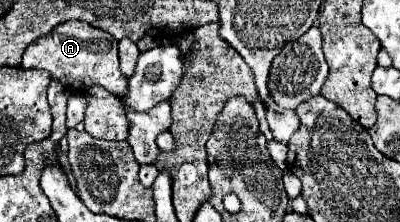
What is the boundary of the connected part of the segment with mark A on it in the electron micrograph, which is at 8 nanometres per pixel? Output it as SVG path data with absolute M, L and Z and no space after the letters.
M69 20L53 28L51 34L31 42L23 54L23 68L39 68L49 72L49 76L61 82L67 90L75 94L89 92L91 86L101 86L119 98L127 90L127 78L119 70L119 56L117 56L117 40L99 28L93 28L81 20Z

